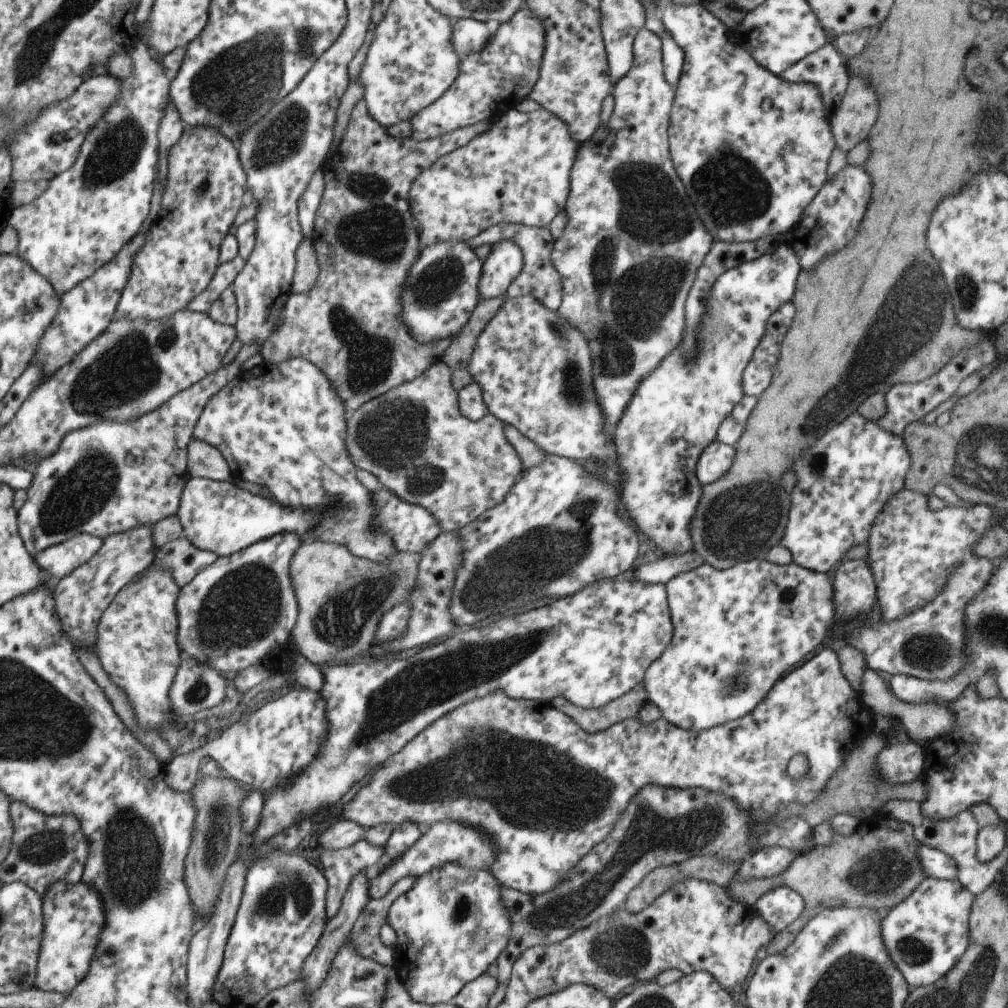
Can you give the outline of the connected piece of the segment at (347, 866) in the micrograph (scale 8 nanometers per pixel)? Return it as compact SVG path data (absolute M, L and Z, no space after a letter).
M362 838L346 848L324 849L319 854L328 883L325 904L328 921L338 912L353 878L357 874L373 871L384 851L385 846L373 845Z

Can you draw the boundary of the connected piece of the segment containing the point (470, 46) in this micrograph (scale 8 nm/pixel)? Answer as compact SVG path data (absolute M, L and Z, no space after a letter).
M474 18L453 20L450 42L454 52L461 58L482 50L490 37L485 21L477 21Z

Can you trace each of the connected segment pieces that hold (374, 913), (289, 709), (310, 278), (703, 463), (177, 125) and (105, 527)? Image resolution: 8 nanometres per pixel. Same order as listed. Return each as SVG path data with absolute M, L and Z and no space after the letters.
M404 877L381 899L370 899L360 911L347 940L361 957L372 959L385 967L392 966L394 950L381 941L381 928L387 923L387 914L392 903L406 894L416 882L416 877Z
M287 689L275 698L268 700L253 714L233 719L218 736L211 736L202 748L198 748L198 757L206 756L216 760L222 771L233 779L250 784L253 789L269 791L273 786L287 785L288 781L317 757L320 743L325 739L327 716L325 702L320 693L308 689Z
M303 238L295 255L297 263L291 292L304 294L313 288L319 275L319 262L310 238Z
M714 441L709 444L698 459L695 475L702 485L719 479L733 463L734 447Z
M168 96L168 102L164 105L164 126L160 126L160 162L158 162L158 176L160 182L165 187L167 173L168 173L168 150L178 142L184 124L180 118L180 114L176 105L172 102L171 97Z
M260 343L243 344L234 360L207 374L202 381L178 393L152 413L123 423L101 420L64 437L60 450L34 470L34 480L27 488L27 500L18 512L20 538L23 538L32 558L35 559L38 554L63 543L74 534L86 532L104 539L114 533L152 527L158 520L177 514L181 502L180 494L183 494L182 488L185 488L184 484L188 480L186 446L193 438L195 426L203 410L216 393L220 393L244 372L243 364L260 352Z

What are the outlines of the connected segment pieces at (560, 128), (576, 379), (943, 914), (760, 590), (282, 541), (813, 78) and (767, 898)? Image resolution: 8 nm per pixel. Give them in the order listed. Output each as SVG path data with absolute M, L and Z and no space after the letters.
M541 108L534 112L508 109L488 130L468 144L441 156L423 170L411 184L409 203L417 222L419 242L429 247L441 242L469 241L494 225L516 223L542 229L565 210L571 194L571 170L579 147L572 140L568 125Z
M528 295L518 298L504 296L504 298L505 301L497 310L495 317L490 319L490 322L479 334L469 366L469 373L473 380L481 386L483 401L488 407L489 414L497 416L506 425L515 426L524 436L533 440L548 455L558 455L572 460L593 460L594 462L604 464L604 468L608 468L611 474L615 474L614 472L617 472L615 444L613 443L613 438L608 439L603 431L605 418L601 408L597 405L595 390L593 389L593 358L585 336L569 321L560 318L558 312L548 310L538 300Z
M926 877L907 899L884 914L884 944L908 985L930 986L956 966L969 943L969 914L974 899L958 879Z
M756 559L741 562L732 568L724 570L718 570L705 562L693 570L677 574L664 586L666 587L667 601L673 622L673 637L664 652L654 662L651 662L646 669L643 683L645 684L646 692L649 694L650 702L654 703L662 711L662 717L670 722L671 725L696 733L752 713L756 705L768 694L768 691L794 668L794 664L802 664L802 660L808 654L812 654L818 648L818 644L826 641L824 637L831 632L832 626L834 626L833 614L836 607L833 605L832 579L829 579L827 574L804 568L794 561L779 565L770 562L768 559Z
M294 532L274 535L250 545L240 553L218 557L185 584L175 604L179 617L178 645L184 658L206 661L208 667L221 674L228 674L254 666L271 652L286 645L299 613L289 577L289 564L302 543Z
M830 42L807 54L800 62L785 70L780 78L791 83L815 84L830 120L845 95L849 81L847 72L846 60Z
M776 887L762 895L753 908L776 934L788 928L803 913L805 900L791 888Z

